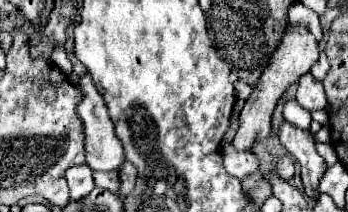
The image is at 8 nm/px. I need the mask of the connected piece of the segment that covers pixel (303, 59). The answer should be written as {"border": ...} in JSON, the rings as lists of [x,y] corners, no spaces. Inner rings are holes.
{"border":[[[292,25],[286,27],[286,33],[284,33],[278,49],[274,51],[268,67],[264,69],[262,77],[258,79],[258,85],[252,91],[250,99],[242,107],[240,127],[238,127],[238,133],[236,133],[234,141],[232,141],[236,151],[248,151],[254,145],[266,143],[266,139],[270,137],[270,131],[272,131],[272,113],[276,109],[276,103],[280,101],[284,91],[294,81],[298,81],[302,75],[310,73],[312,65],[318,61],[318,53],[320,53],[318,51],[318,41],[312,37],[312,33],[306,27],[292,27]]]}

